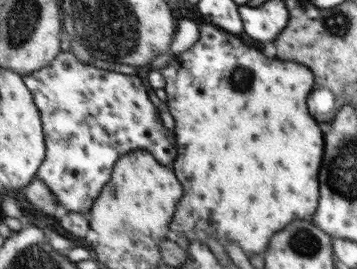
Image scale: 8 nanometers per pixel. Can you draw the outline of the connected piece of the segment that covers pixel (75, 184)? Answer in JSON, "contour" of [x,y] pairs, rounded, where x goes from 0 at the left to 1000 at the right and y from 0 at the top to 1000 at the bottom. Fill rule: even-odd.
{"contour":[[[171,190],[137,238],[64,286],[112,416],[118,487],[126,498],[129,580],[109,621],[106,654],[165,758],[188,788],[249,796],[261,747],[294,684],[305,680],[317,621],[350,572],[406,554],[462,621],[496,584],[493,509],[457,465],[440,401],[417,372],[398,290],[339,268],[291,260],[263,238],[221,227],[196,190]]]}

